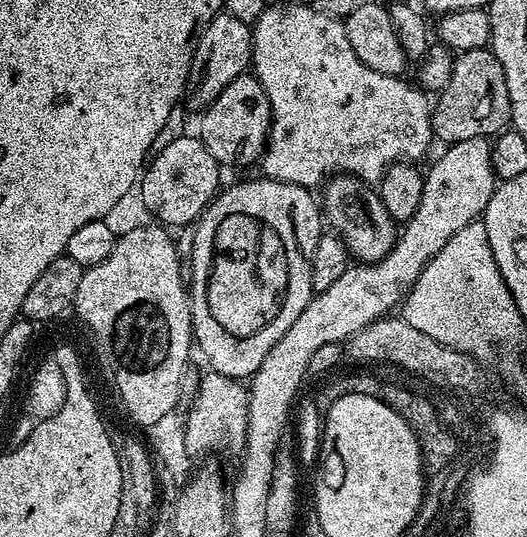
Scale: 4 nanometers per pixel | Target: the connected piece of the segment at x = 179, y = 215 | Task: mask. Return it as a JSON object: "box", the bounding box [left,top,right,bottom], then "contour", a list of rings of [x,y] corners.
{"box":[137,135,221,228],"contour":[[[179,135],[176,139],[169,140],[167,144],[164,142],[146,164],[137,187],[148,212],[154,218],[156,215],[160,219],[156,220],[168,228],[183,227],[186,223],[194,224],[206,211],[221,187],[221,182],[219,183],[221,165],[215,160],[213,153],[205,149],[202,139],[191,135]]]}

